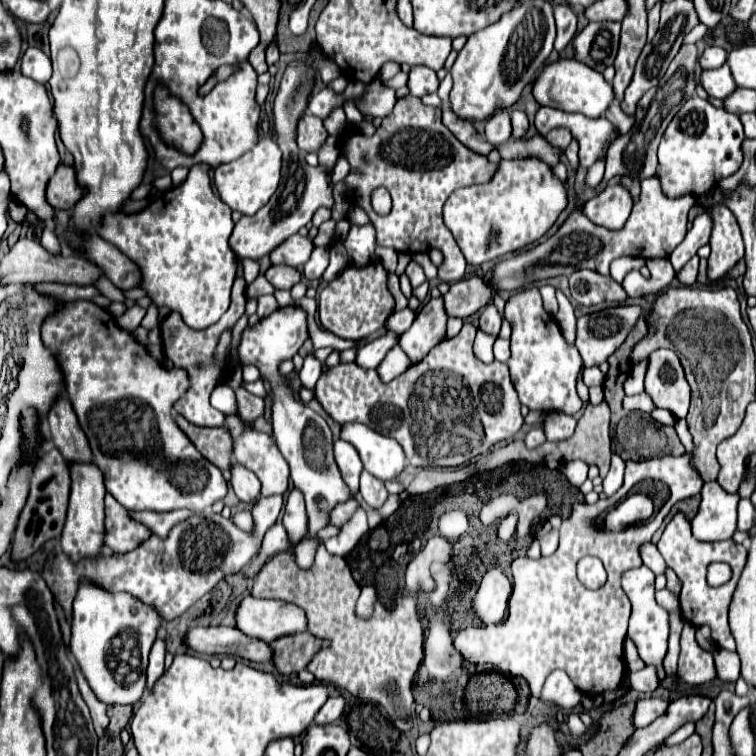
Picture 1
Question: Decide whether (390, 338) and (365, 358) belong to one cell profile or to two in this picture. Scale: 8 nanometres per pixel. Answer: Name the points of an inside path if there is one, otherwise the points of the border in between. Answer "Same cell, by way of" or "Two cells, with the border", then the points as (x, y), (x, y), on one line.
Same cell, by way of (377, 346)

